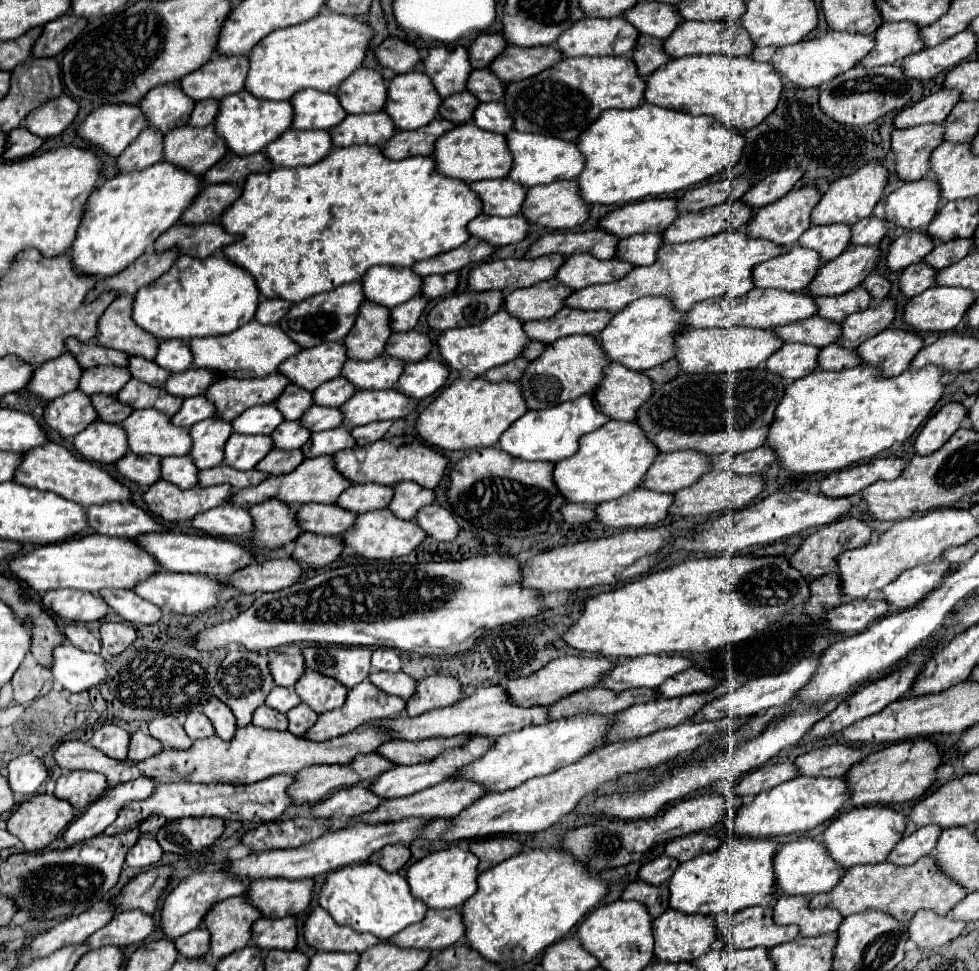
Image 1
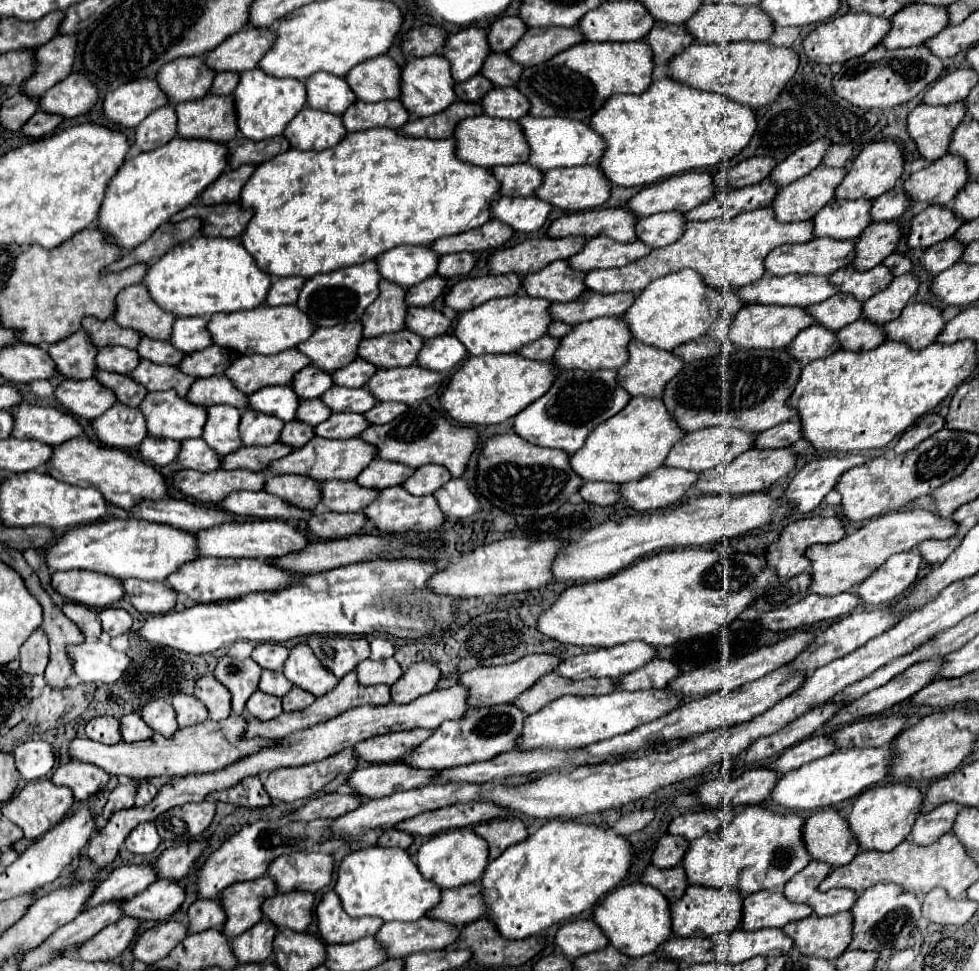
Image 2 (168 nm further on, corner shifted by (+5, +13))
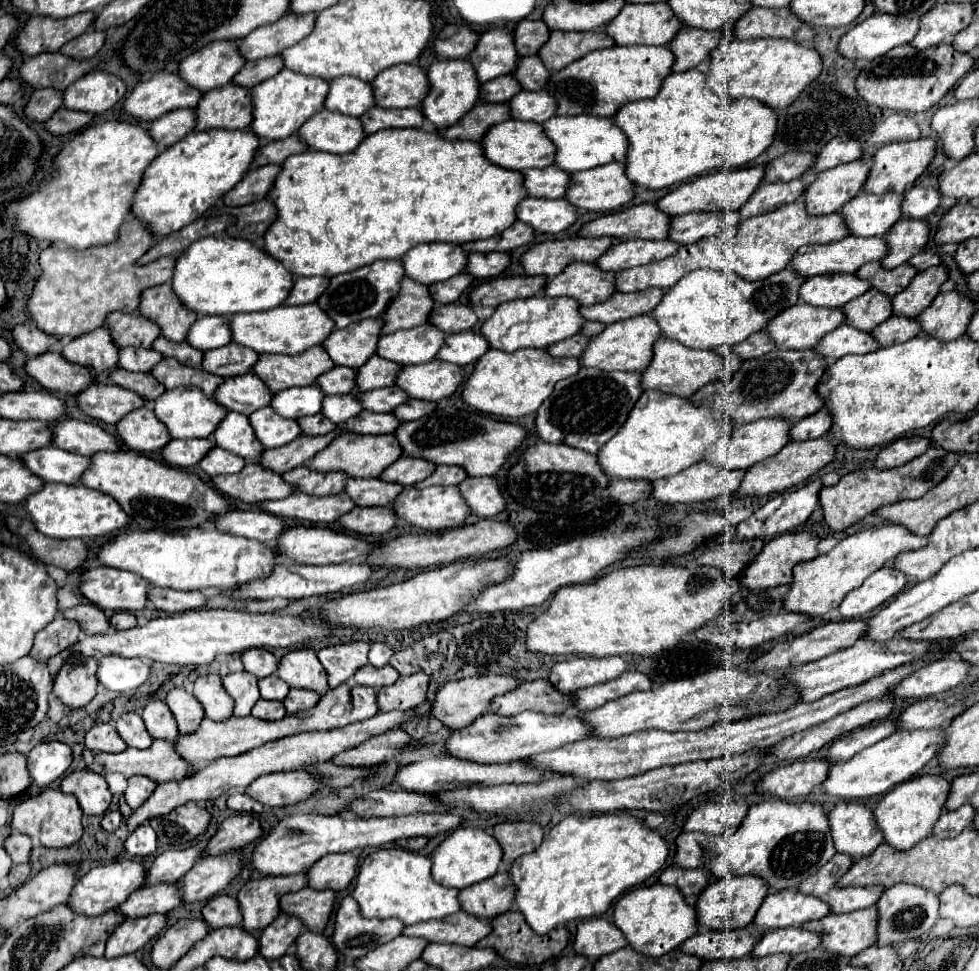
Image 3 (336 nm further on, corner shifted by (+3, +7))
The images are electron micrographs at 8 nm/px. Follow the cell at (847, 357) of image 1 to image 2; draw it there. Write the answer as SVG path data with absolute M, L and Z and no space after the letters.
M858 319L850 327L840 329L838 337L842 341L842 349L846 351L868 351L886 341L886 335L882 335L882 327L870 323L868 319Z

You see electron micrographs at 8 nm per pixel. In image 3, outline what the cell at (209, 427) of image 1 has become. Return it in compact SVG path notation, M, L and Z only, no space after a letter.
M234 411L226 413L226 417L212 435L218 447L232 451L234 455L242 457L248 463L258 461L260 453L264 451L264 447L256 441L256 435L252 433L248 417L242 413L234 413Z

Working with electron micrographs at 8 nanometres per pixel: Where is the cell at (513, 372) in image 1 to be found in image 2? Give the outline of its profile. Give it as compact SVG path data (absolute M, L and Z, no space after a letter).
M544 335L540 339L536 339L534 343L522 347L518 351L518 355L522 357L528 357L528 359L540 359L540 361L550 361L554 357L554 351L558 349L558 343L560 339L558 337L550 337L550 335Z

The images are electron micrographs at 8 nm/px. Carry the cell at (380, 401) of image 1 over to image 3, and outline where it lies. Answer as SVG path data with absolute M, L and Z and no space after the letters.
M428 361L424 365L402 367L396 375L396 387L404 389L410 399L440 401L450 397L462 383L464 369L452 363Z

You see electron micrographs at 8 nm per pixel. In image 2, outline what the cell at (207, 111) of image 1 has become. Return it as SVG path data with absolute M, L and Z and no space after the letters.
M226 71L226 75L216 75L210 93L214 93L214 95L228 95L228 93L234 91L236 85L238 85L238 75L230 75L230 71Z

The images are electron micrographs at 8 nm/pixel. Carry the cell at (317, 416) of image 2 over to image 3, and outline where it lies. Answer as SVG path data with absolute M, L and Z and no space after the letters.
M326 395L322 401L322 415L326 419L330 419L332 423L340 425L344 421L348 421L348 417L356 417L356 413L360 413L360 403L356 399L348 395Z

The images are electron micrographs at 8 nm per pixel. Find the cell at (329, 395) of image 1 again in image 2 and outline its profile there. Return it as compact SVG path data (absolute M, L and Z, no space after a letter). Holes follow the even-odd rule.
M356 357L356 361L352 361L350 365L334 371L334 383L342 387L364 387L368 379L374 375L374 371L378 371L378 367L366 363L366 359L362 357ZM336 379L344 379L344 381L336 381Z

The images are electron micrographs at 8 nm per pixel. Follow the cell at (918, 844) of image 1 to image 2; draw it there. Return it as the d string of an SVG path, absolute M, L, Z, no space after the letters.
M944 803L930 813L922 813L916 819L914 829L912 829L908 839L916 845L934 843L936 839L940 839L942 835L952 831L952 825L954 825L954 819L956 819L958 811L960 811L958 803Z

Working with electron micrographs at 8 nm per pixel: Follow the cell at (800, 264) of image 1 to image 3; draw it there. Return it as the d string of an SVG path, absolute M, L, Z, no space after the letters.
M844 237L842 241L836 243L828 243L828 245L806 245L800 247L792 261L790 267L800 275L800 277L814 277L814 275L822 275L822 273L856 273L856 269L860 269L866 263L872 261L880 261L886 255L886 241L884 237Z

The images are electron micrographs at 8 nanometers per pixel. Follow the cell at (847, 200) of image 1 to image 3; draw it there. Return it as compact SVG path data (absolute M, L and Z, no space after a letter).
M934 139L900 141L900 143L888 143L888 145L880 147L874 153L874 163L870 167L870 173L868 173L868 179L866 179L864 187L862 187L862 191L872 193L872 195L884 195L888 191L904 193L906 187L912 187L914 181L922 175L922 171L930 165L930 161L934 157L934 149L936 149Z

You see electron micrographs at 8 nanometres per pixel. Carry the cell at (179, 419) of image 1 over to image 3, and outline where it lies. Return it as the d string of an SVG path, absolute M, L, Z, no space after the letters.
M254 373L224 379L224 383L214 391L214 399L218 405L228 411L238 411L246 417L252 411L266 407L270 403L270 397L272 393Z

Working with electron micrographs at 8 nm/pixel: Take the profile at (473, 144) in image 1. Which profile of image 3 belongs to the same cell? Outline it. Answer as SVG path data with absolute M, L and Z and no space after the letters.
M508 119L508 121L502 121L494 127L490 127L488 133L484 133L484 137L482 137L482 149L490 163L504 167L504 169L510 167L512 171L548 167L552 165L552 157L554 157L552 141L548 141L544 137L542 125L516 121L516 119Z

